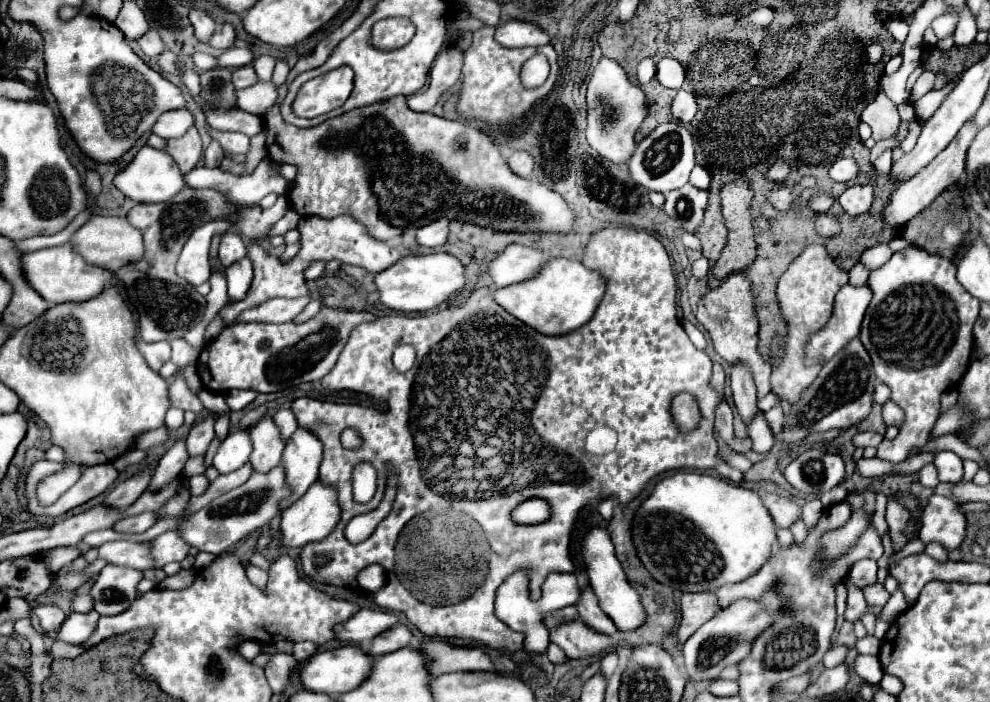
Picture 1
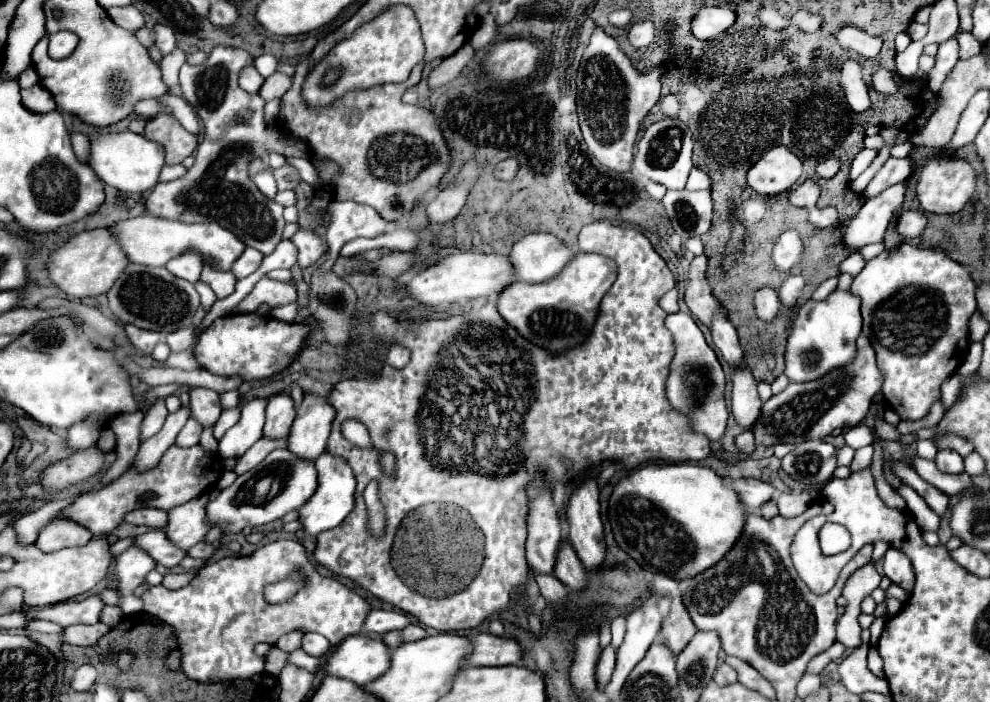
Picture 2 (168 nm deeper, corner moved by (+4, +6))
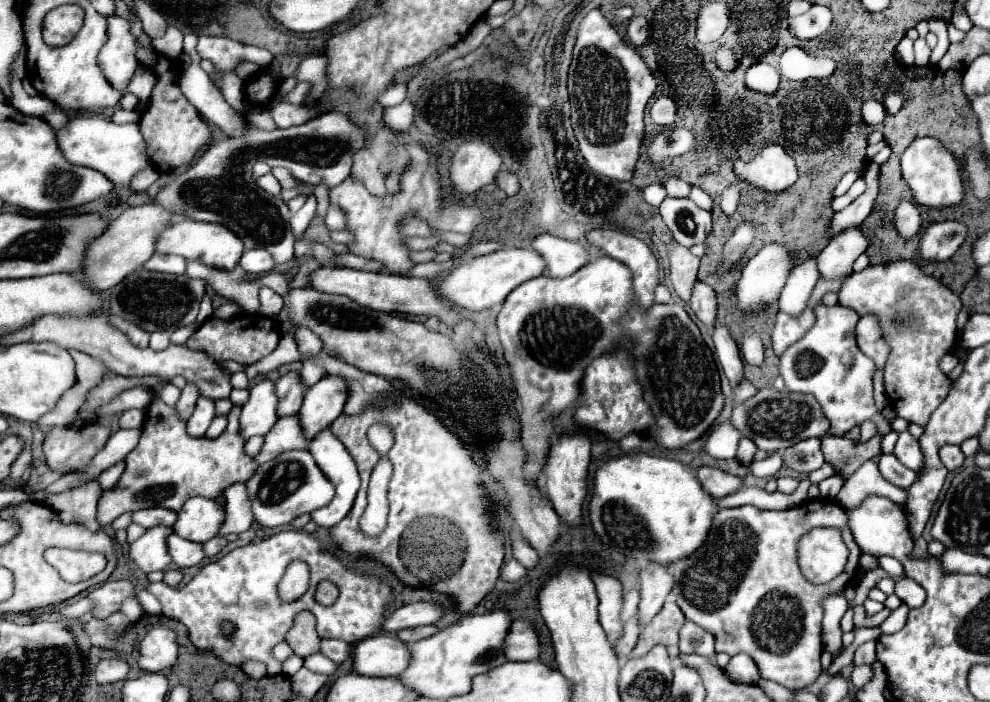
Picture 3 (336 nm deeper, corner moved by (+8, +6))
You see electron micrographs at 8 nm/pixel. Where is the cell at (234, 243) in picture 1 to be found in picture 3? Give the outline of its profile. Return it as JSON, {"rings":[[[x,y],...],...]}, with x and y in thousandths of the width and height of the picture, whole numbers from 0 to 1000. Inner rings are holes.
{"rings":[[[187,312],[187,315],[181,315],[179,321],[169,323],[163,332],[159,346],[159,360],[175,360],[187,369],[205,369],[207,377],[235,386],[245,363],[245,343],[241,343],[241,338],[237,338],[237,332],[233,332],[233,326],[229,326],[227,321]]]}

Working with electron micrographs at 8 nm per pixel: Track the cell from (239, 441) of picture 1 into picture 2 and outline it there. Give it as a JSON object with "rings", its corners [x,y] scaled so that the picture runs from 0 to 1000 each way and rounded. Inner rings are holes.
{"rings":[[[270,568],[249,571],[243,583],[239,605],[235,605],[221,628],[221,648],[225,654],[243,651],[258,628],[264,625],[264,611],[268,603]]]}

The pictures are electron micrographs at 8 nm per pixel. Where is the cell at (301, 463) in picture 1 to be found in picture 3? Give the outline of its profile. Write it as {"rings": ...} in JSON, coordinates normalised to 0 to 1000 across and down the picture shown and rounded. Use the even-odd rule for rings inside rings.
{"rings":[[[328,534],[322,546],[308,557],[302,594],[310,625],[316,625],[322,614],[330,611],[346,588],[351,566],[353,546],[342,534]]]}

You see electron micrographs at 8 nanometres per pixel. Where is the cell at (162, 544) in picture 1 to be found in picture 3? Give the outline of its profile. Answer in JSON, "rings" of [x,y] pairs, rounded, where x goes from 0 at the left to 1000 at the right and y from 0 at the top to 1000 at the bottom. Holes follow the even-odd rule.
{"rings":[[[209,708],[191,711],[181,728],[181,742],[175,748],[177,759],[197,774],[209,774],[217,765],[227,742],[225,722]]]}

